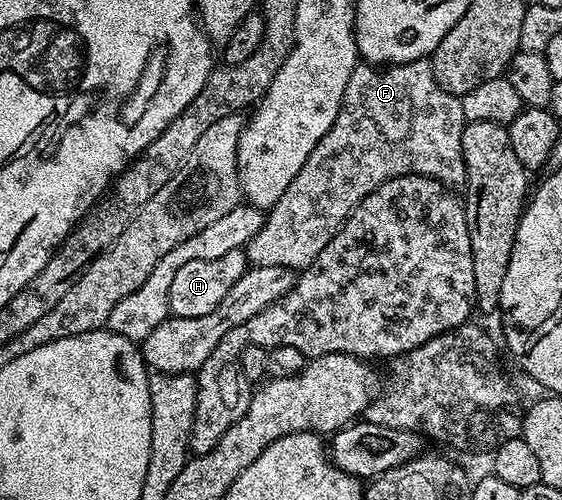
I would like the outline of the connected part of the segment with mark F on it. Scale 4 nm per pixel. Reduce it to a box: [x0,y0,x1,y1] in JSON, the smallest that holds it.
[245,59,467,270]

